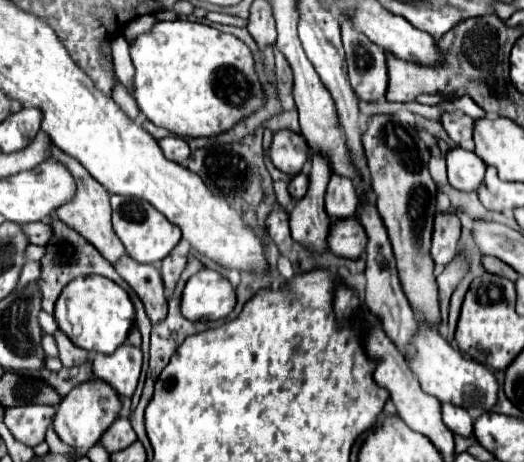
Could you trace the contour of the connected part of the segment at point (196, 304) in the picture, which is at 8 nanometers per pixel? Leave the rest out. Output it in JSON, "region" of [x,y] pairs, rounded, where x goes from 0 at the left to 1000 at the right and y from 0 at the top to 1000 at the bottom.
{"region":[[[384,582],[372,591],[345,639],[345,677],[361,695],[429,690],[448,665],[448,630],[441,613],[414,587]]]}

